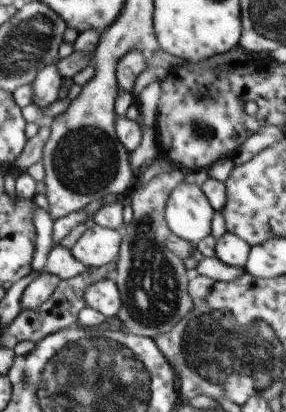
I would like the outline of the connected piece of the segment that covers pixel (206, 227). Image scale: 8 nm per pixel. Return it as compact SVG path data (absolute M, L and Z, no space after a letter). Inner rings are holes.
M189 178L170 192L164 210L164 217L172 234L189 241L196 247L199 241L202 241L204 237L208 237L208 234L211 233L214 212L215 209L210 205L202 188L192 183Z

